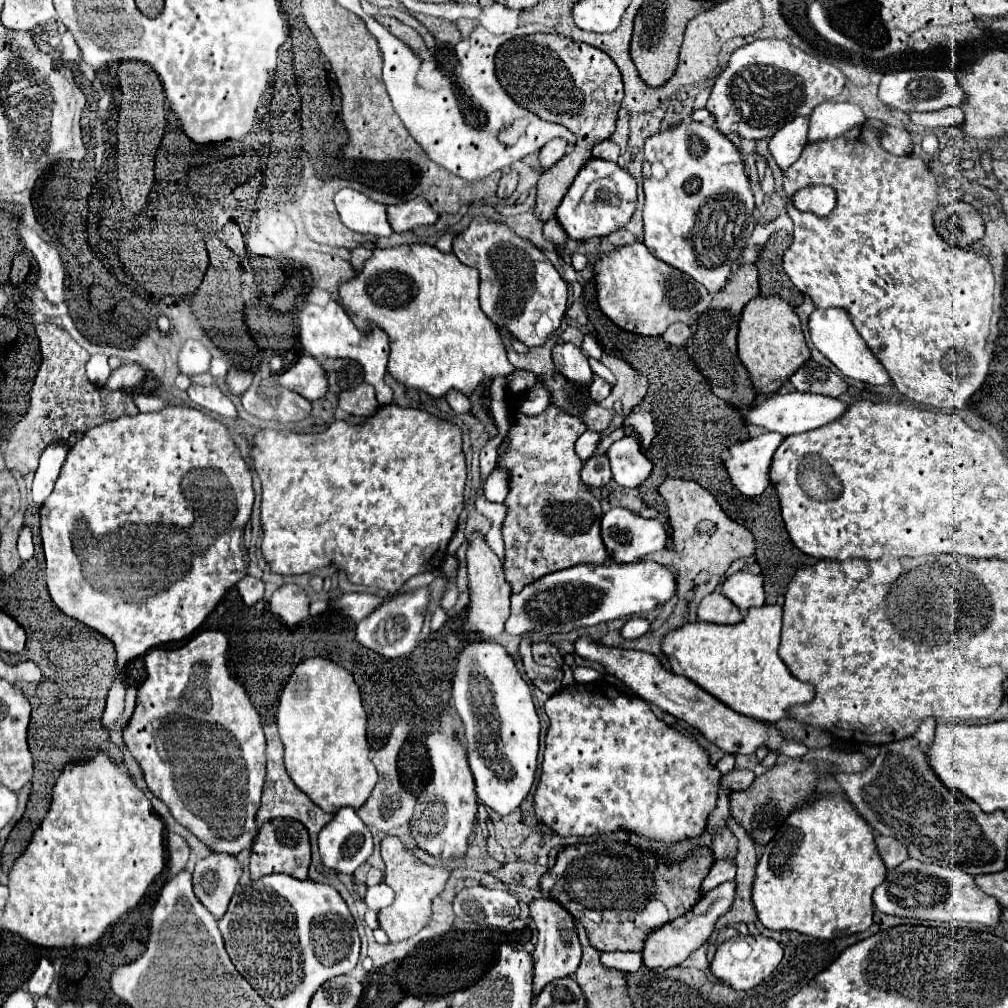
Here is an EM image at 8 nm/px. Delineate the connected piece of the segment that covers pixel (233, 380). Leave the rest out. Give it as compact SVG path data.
M230 368L226 374L226 384L232 394L242 394L252 384L252 372L244 368Z

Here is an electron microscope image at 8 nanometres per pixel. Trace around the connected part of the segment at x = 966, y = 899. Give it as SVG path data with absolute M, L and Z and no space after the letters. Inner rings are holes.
M908 858L894 870L888 870L882 886L874 890L874 906L878 912L900 918L916 920L940 920L940 922L978 922L984 926L996 926L1002 916L1000 904L984 894L976 884L974 876L960 868L924 864Z

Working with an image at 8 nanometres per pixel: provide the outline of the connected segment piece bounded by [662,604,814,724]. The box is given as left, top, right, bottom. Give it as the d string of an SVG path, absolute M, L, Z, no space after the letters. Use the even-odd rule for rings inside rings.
M774 604L750 608L744 620L734 626L718 626L708 622L684 624L682 628L666 634L662 650L676 674L696 682L732 710L774 724L788 718L790 708L808 704L814 698L814 686L794 678L780 660L780 632L782 608Z

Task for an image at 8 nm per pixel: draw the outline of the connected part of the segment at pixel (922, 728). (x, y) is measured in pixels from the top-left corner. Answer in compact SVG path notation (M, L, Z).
M926 718L922 720L922 724L918 726L918 730L914 732L914 738L924 744L924 746L930 746L932 740L934 740L934 728L936 728L936 720L934 718Z

